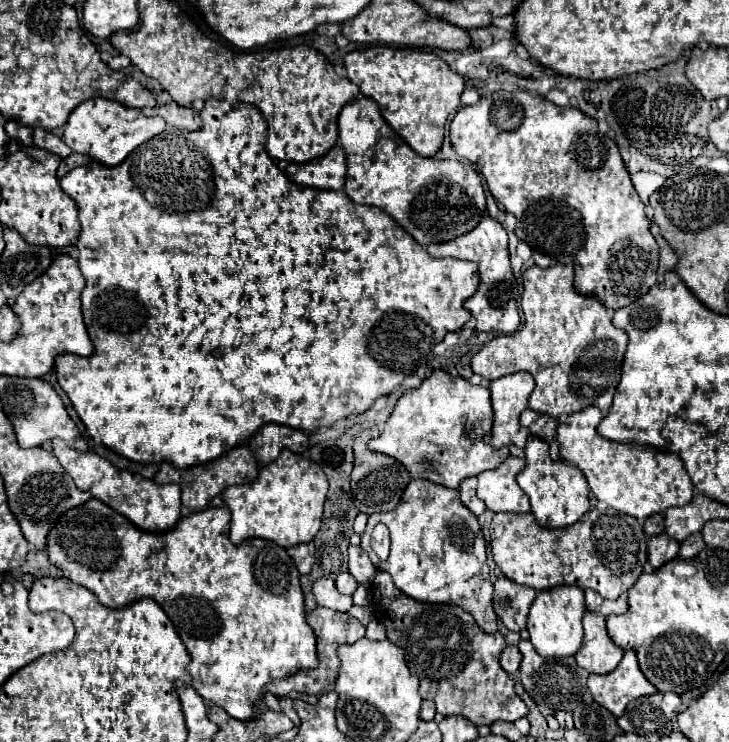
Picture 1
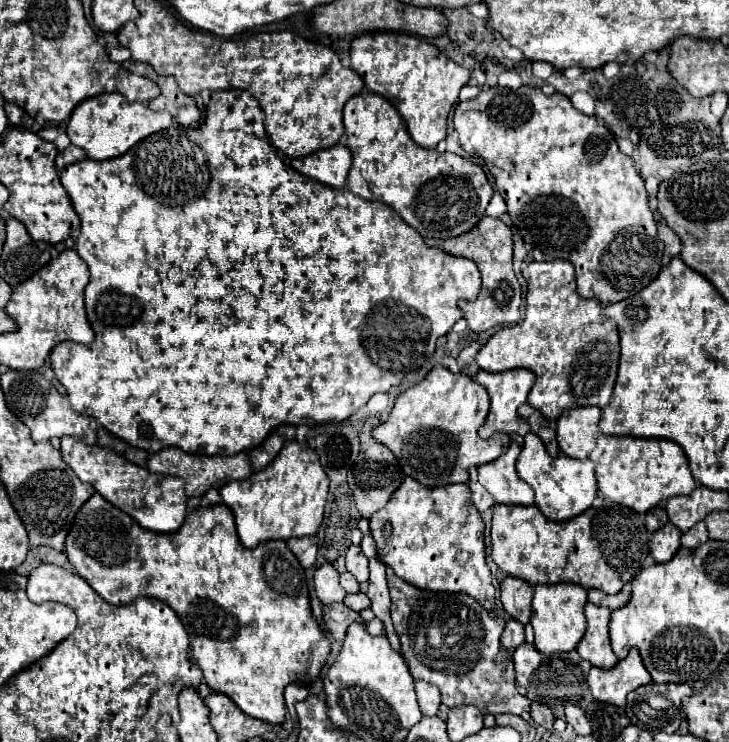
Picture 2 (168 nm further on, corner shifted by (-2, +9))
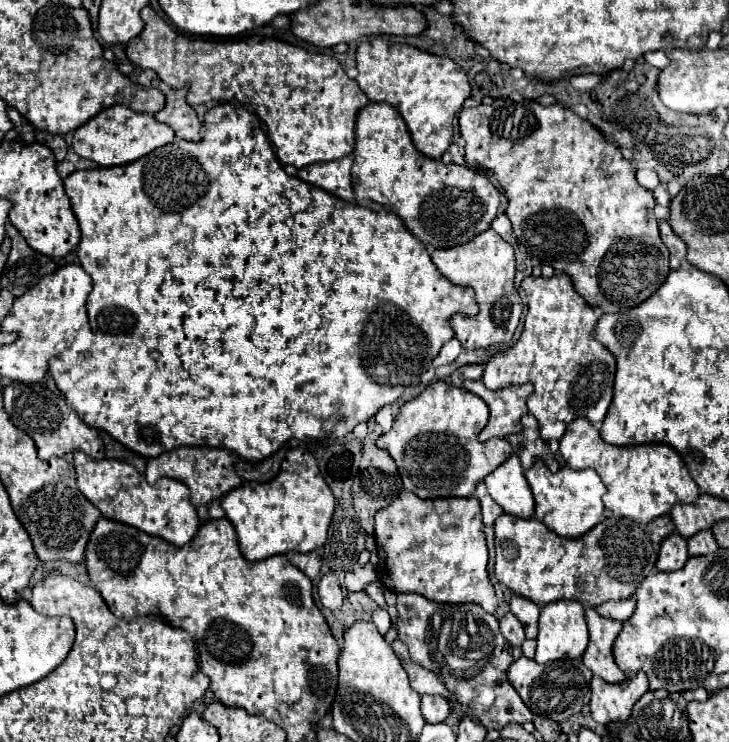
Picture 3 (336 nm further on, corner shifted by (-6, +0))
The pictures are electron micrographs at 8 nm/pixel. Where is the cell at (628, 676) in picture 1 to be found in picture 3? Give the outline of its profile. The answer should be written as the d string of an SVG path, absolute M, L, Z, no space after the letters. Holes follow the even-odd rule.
M645 672L629 678L621 684L609 684L597 676L591 680L591 716L599 724L623 722L631 716L633 704L649 690Z

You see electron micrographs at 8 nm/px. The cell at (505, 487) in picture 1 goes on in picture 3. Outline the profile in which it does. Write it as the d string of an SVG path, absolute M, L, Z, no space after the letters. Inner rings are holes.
M517 454L507 458L483 482L491 498L503 508L503 512L519 516L519 518L533 516L535 512L533 494L531 494L531 488L527 484L527 478L525 478L525 472Z

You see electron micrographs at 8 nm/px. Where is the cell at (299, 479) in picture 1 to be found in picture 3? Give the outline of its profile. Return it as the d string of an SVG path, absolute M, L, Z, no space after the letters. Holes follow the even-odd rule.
M293 448L287 452L285 460L281 462L281 472L273 480L241 484L241 488L235 488L235 492L229 492L227 496L221 498L221 508L225 510L225 516L231 520L231 524L237 530L239 548L243 556L251 562L257 562L257 560L265 560L275 554L287 554L291 550L311 552L323 546L327 540L327 528L331 524L335 498L331 494L331 488L319 474L313 454L309 454L303 448Z

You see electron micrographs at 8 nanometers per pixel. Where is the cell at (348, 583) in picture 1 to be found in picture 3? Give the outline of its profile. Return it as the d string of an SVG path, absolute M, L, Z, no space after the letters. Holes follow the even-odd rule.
M349 592L349 602L351 602L351 606L355 608L355 610L359 610L359 612L373 612L375 608L377 608L377 604L365 594L365 592Z

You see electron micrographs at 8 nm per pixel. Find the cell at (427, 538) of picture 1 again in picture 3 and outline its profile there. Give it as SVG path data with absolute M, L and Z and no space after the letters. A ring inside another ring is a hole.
M403 490L387 508L375 514L375 542L381 558L377 564L377 576L389 590L415 592L427 596L427 600L447 604L473 602L483 606L489 614L497 610L495 588L487 574L487 544L479 516L479 500L475 500L475 496L421 500L413 492Z

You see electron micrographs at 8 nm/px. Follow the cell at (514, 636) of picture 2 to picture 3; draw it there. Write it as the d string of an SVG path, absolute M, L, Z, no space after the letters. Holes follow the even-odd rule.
M509 612L501 622L501 634L511 646L521 646L525 642L525 630L523 624Z

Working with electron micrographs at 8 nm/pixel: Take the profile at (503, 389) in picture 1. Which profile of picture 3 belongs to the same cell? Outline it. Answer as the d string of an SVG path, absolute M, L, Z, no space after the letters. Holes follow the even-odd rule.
M465 380L463 388L477 394L479 398L483 398L491 410L489 416L489 424L483 428L483 432L479 434L479 440L485 442L489 438L495 436L509 436L509 434L517 434L521 432L521 416L527 412L527 398L533 392L531 384L521 384L521 386L507 386L507 388L499 388L499 390L489 390L485 388L483 382L473 382L473 380Z

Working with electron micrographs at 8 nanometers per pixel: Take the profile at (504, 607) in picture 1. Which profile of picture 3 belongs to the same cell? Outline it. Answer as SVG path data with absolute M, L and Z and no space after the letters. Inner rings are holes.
M513 596L509 602L511 612L521 620L521 624L525 626L525 634L527 638L535 638L537 636L537 618L539 618L539 606L533 600L527 600L523 596Z

